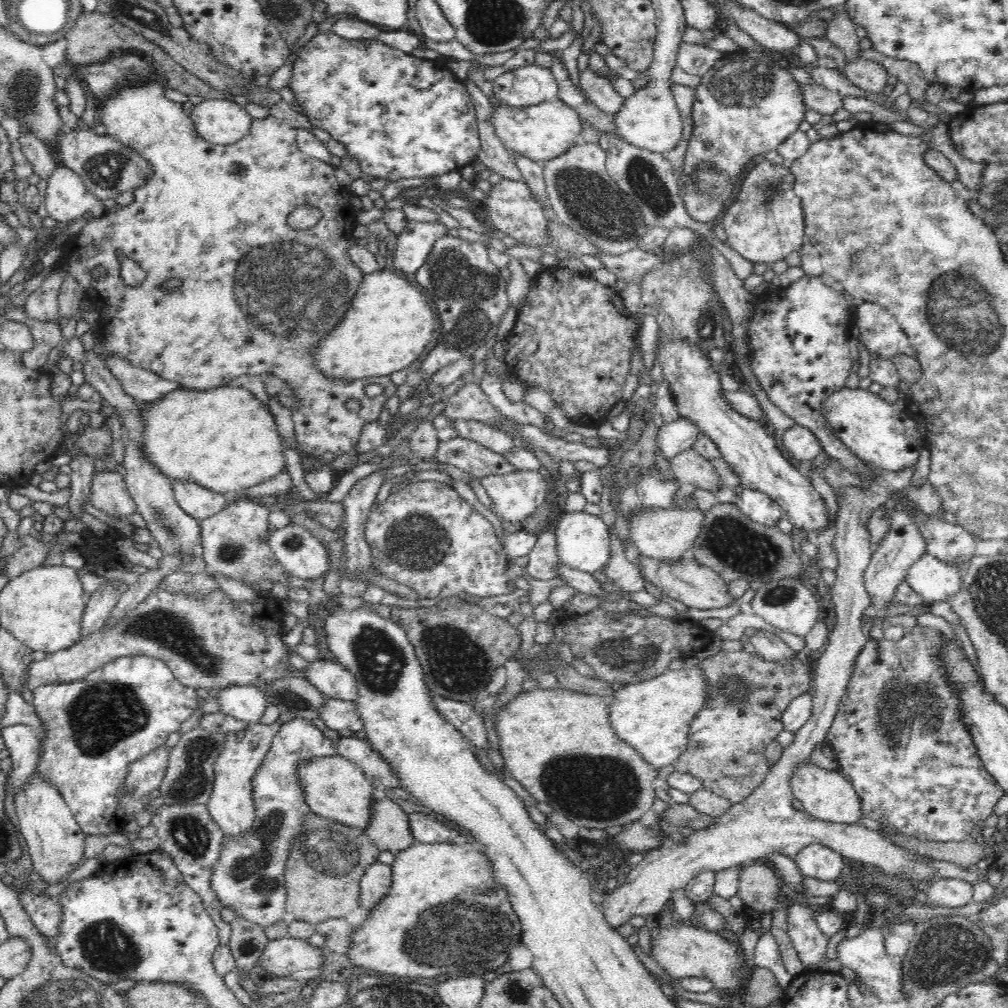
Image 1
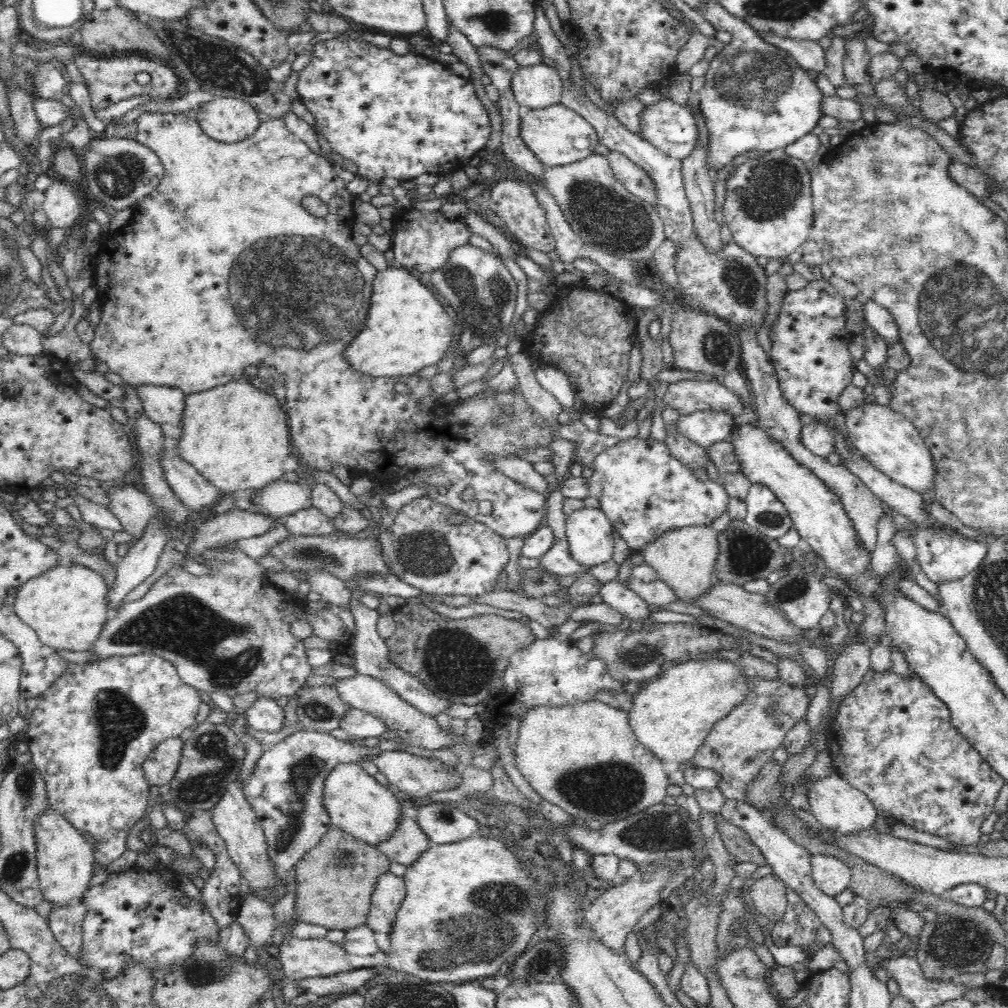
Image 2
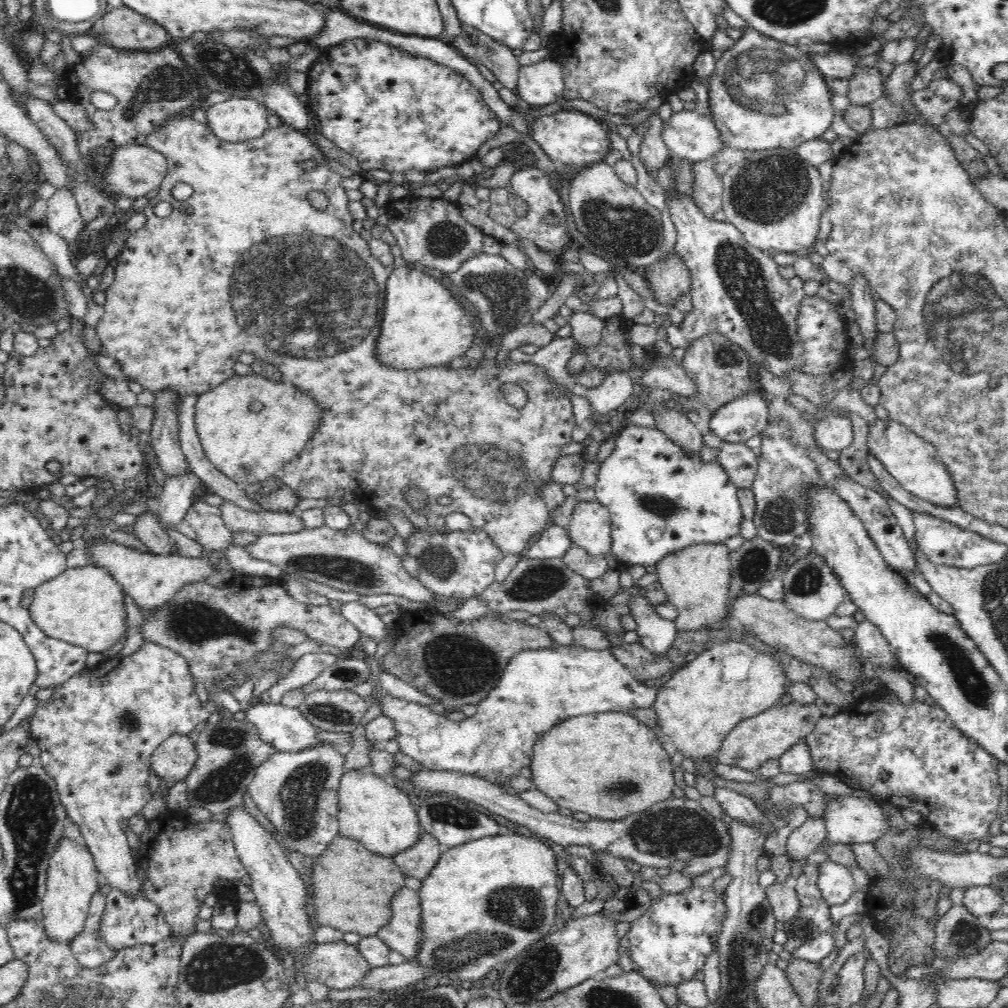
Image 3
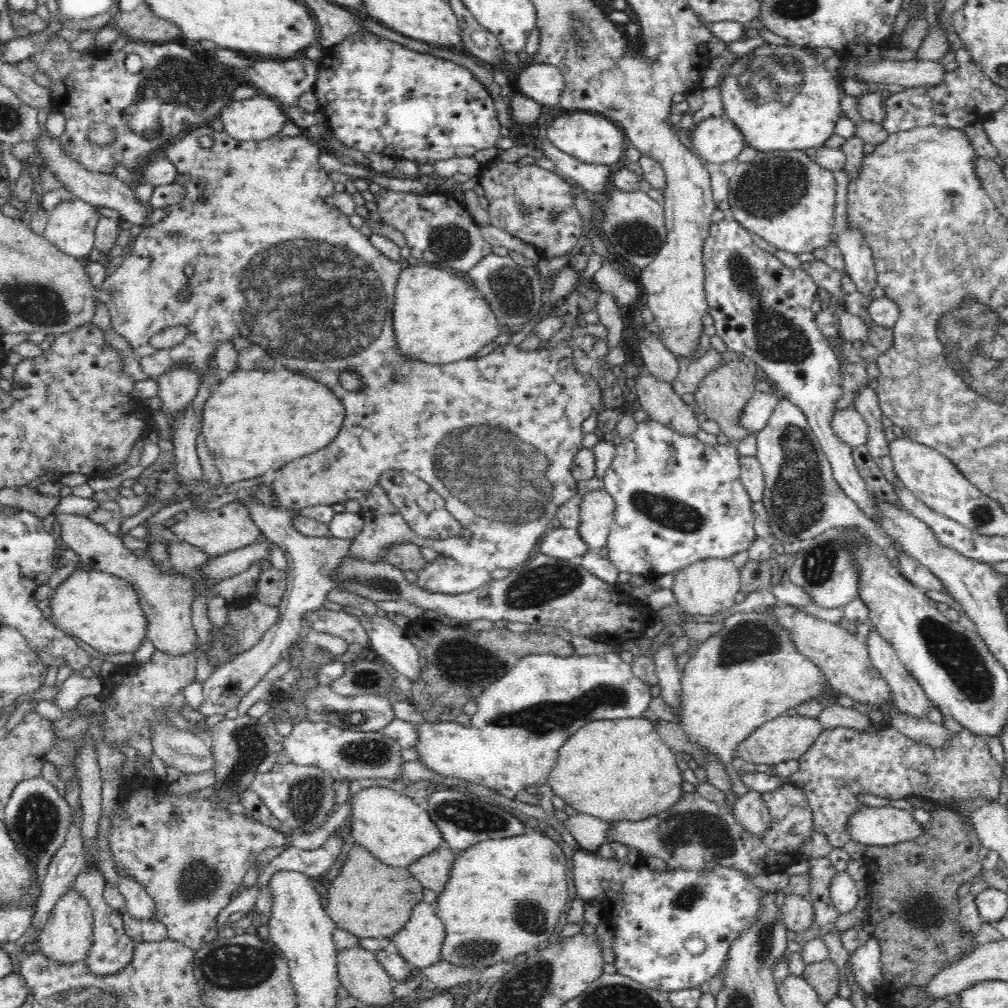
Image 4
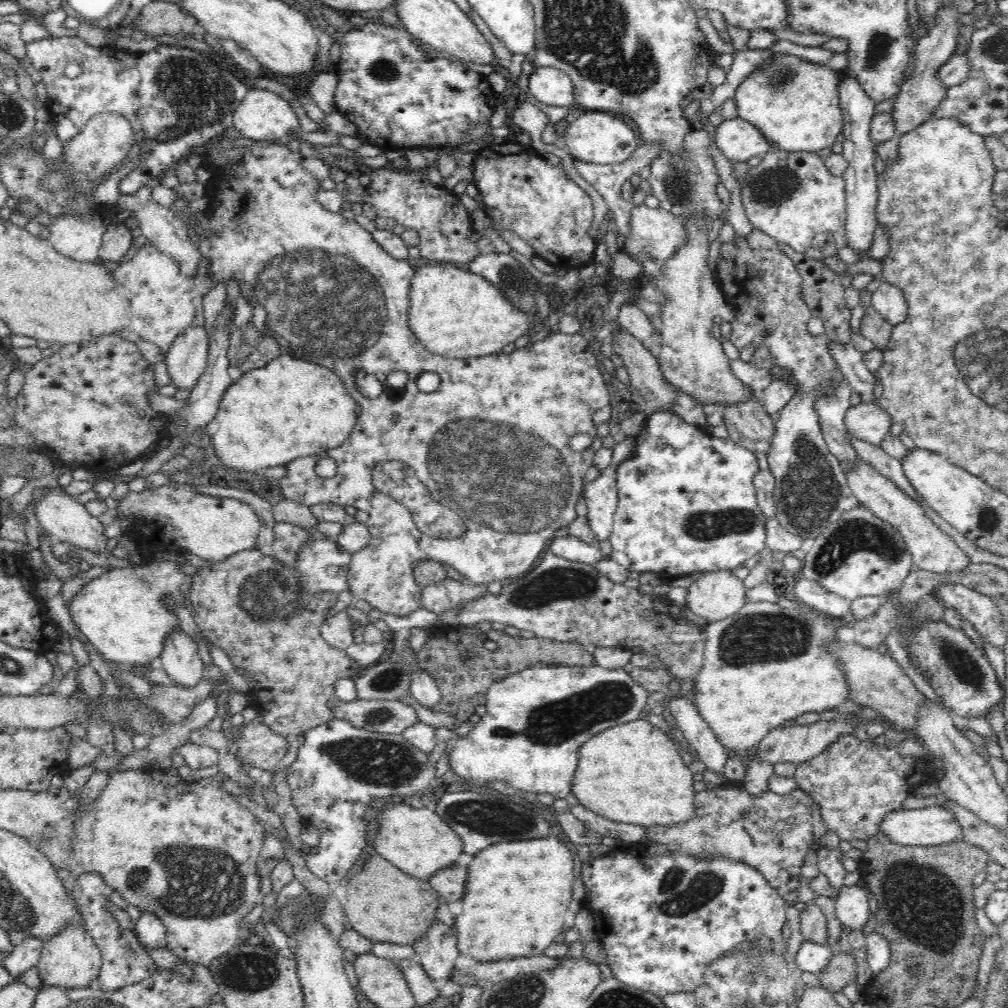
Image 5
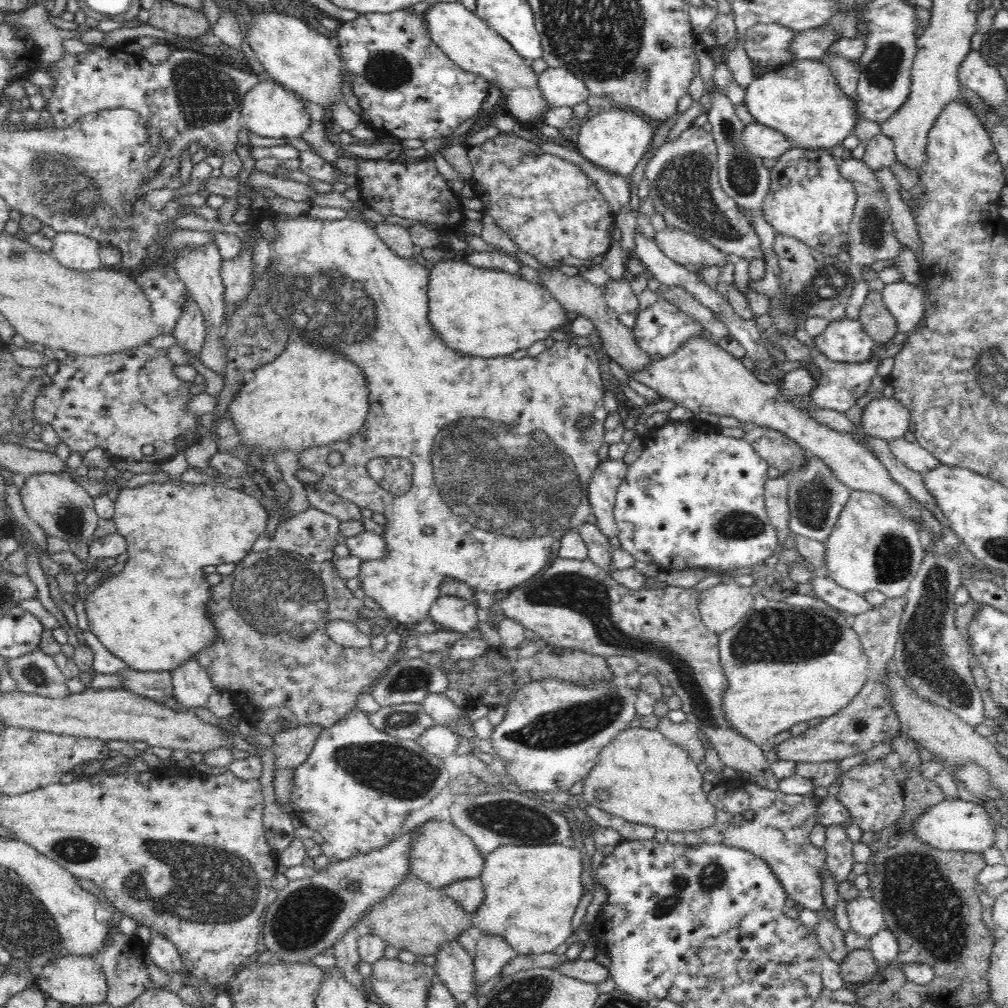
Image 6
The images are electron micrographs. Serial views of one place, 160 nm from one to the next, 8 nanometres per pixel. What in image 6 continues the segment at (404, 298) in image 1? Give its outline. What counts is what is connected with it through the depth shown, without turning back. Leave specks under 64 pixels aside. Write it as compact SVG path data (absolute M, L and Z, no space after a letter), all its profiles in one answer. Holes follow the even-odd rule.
M449 257L434 262L429 269L428 321L432 329L448 347L482 358L512 355L516 350L528 349L534 342L546 340L551 332L560 330L574 315L566 312L551 292L539 282L529 282L520 274L508 274L501 270L476 268L465 260L452 261Z

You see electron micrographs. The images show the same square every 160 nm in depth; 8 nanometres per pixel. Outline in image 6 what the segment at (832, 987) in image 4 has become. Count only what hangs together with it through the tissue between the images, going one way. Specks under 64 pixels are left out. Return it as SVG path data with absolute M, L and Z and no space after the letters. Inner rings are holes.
M851 949L839 964L840 974L848 983L863 984L871 982L873 976L880 971L870 949Z

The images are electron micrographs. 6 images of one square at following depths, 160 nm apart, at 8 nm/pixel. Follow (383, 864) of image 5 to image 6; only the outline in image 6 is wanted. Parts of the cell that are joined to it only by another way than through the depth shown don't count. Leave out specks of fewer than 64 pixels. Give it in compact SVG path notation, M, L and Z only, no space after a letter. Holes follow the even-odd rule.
M412 873L380 902L366 911L362 920L370 933L400 950L409 950L417 956L435 955L446 941L460 938L462 932L474 928L472 916L441 889L430 886Z

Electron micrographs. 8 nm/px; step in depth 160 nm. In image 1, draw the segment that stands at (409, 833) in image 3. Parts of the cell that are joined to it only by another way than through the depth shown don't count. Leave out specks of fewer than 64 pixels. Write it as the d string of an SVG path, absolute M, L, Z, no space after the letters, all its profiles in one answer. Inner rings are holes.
M340 755L304 759L297 766L298 784L304 791L304 801L312 813L345 826L366 830L372 818L372 804L380 788L366 779L356 764Z

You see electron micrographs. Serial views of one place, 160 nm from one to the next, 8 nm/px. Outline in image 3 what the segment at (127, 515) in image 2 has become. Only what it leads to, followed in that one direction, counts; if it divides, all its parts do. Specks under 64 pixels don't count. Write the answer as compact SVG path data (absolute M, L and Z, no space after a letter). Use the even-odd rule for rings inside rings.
M148 510L136 517L131 526L131 534L134 534L138 540L142 541L149 548L149 552L156 555L176 554L176 546L163 525L158 522L157 514Z

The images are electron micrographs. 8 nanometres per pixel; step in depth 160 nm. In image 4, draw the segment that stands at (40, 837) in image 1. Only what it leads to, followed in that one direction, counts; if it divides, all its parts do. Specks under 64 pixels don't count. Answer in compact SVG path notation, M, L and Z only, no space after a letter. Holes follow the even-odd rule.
M74 886L70 887L53 906L52 914L38 936L38 945L46 957L58 963L84 961L90 954L93 942L93 911L84 895L80 895Z

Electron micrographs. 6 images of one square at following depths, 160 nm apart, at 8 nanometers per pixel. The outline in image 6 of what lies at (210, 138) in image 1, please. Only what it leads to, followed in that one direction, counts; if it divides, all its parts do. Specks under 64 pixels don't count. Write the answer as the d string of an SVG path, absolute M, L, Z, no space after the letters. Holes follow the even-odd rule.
M261 80L244 95L241 118L248 131L266 138L300 137L311 123L305 104L297 93L286 89L283 85L265 80Z

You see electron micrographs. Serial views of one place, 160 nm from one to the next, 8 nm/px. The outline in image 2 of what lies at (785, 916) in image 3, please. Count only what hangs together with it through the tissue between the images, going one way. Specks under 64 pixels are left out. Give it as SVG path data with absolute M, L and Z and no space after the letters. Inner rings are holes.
M776 875L756 879L748 889L757 912L769 919L772 924L785 916L787 892L788 887Z

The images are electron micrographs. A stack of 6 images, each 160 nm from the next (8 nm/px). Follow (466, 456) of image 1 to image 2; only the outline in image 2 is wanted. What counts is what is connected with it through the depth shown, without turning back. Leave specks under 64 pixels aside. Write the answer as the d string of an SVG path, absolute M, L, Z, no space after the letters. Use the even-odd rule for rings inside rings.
M496 456L491 464L498 472L516 482L525 484L531 490L536 490L536 492L544 495L544 498L547 498L547 494L551 491L543 475L534 470L532 462L522 460L517 456Z

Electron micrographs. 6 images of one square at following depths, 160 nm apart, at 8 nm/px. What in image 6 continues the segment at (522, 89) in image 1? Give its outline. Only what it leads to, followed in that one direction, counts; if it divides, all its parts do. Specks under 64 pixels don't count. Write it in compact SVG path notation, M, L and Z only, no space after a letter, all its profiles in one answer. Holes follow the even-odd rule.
M548 67L537 76L538 86L548 104L556 107L574 107L586 102L588 87L580 78L564 67Z

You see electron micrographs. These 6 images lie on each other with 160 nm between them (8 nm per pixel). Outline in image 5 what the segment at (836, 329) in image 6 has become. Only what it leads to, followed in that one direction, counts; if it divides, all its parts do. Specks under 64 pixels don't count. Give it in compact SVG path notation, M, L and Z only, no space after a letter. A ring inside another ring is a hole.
M831 341L831 356L836 360L849 388L860 395L862 403L872 404L876 401L874 398L876 378L865 366L863 354L854 348L852 342L840 347L838 343Z

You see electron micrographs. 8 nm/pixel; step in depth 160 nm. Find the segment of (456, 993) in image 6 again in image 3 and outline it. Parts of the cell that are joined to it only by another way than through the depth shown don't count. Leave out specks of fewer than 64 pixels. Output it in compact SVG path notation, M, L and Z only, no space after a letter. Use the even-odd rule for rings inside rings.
M402 887L391 898L390 922L375 936L383 940L392 950L400 952L406 959L415 958L420 946L421 900L418 893L410 887Z

